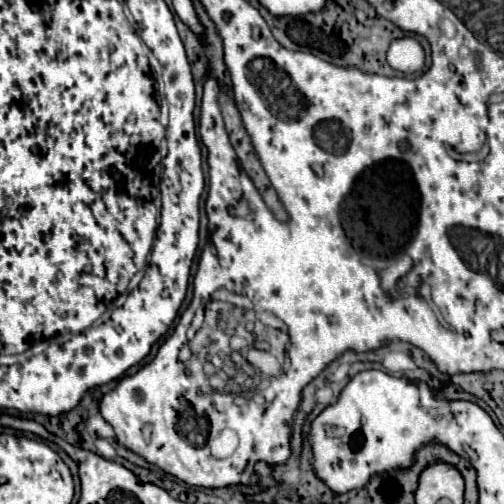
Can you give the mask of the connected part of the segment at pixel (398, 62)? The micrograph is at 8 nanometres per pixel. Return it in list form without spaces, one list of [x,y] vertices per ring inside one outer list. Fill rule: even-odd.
[[[396,38],[392,40],[390,48],[388,48],[388,64],[394,70],[400,70],[404,74],[412,74],[424,68],[424,48],[422,44],[412,38]]]

